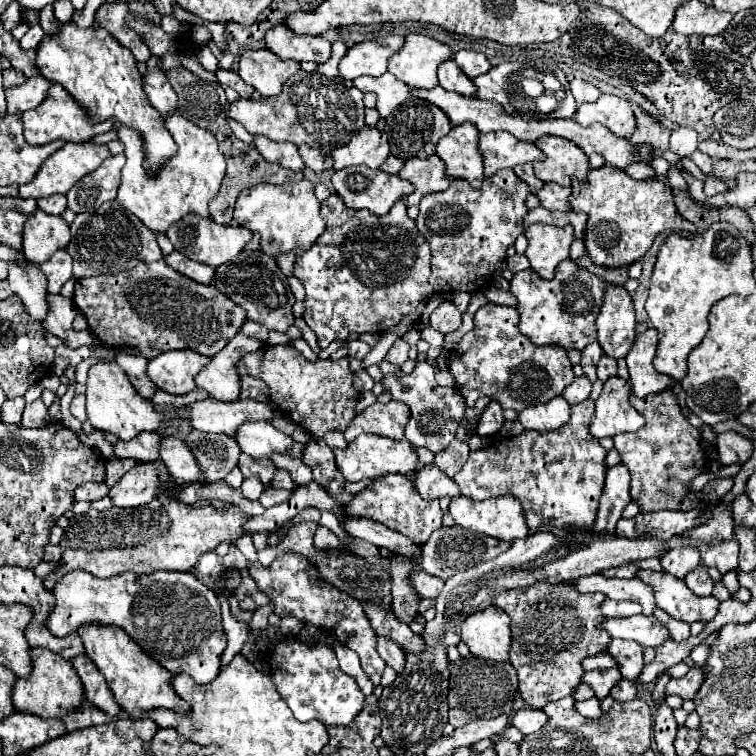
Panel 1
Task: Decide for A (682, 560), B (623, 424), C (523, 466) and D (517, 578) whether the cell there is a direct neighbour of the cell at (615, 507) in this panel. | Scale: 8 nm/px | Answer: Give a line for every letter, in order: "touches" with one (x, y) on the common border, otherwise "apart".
A: apart
B: apart
C: touches (599, 499)
D: touches (601, 534)

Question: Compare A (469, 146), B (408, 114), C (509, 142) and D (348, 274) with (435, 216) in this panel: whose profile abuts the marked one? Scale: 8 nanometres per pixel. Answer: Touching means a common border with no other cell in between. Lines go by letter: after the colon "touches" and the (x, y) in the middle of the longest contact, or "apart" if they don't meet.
A: touches (469, 184)
B: apart
C: touches (497, 171)
D: touches (430, 254)

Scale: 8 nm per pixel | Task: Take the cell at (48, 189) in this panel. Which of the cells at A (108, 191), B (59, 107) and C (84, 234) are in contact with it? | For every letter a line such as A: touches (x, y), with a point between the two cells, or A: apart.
A: touches (87, 173)
B: touches (78, 141)
C: apart

